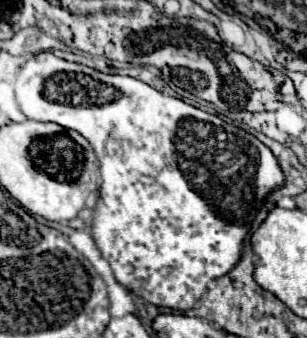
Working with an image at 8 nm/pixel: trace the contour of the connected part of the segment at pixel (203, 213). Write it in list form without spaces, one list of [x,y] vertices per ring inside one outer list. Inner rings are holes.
[[[50,51],[34,55],[18,71],[16,101],[28,119],[76,129],[90,141],[102,173],[100,199],[90,225],[96,245],[110,263],[116,281],[158,307],[186,313],[212,279],[234,269],[256,213],[266,203],[266,197],[286,183],[274,153],[260,139],[254,141],[252,133],[164,95],[134,77],[106,75],[86,65],[64,61]]]

